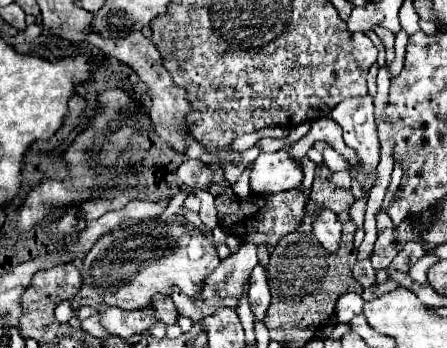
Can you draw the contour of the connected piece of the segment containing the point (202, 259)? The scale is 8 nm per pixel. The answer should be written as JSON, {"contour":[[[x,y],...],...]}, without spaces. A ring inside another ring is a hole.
{"contour":[[[137,221],[129,227],[113,229],[97,239],[93,249],[83,259],[83,285],[73,299],[73,309],[81,305],[97,307],[99,311],[115,305],[121,309],[149,307],[155,293],[171,295],[171,287],[177,285],[185,295],[197,297],[201,291],[199,279],[207,277],[219,265],[215,245],[203,233],[187,237],[187,231],[179,223],[155,223]]]}

